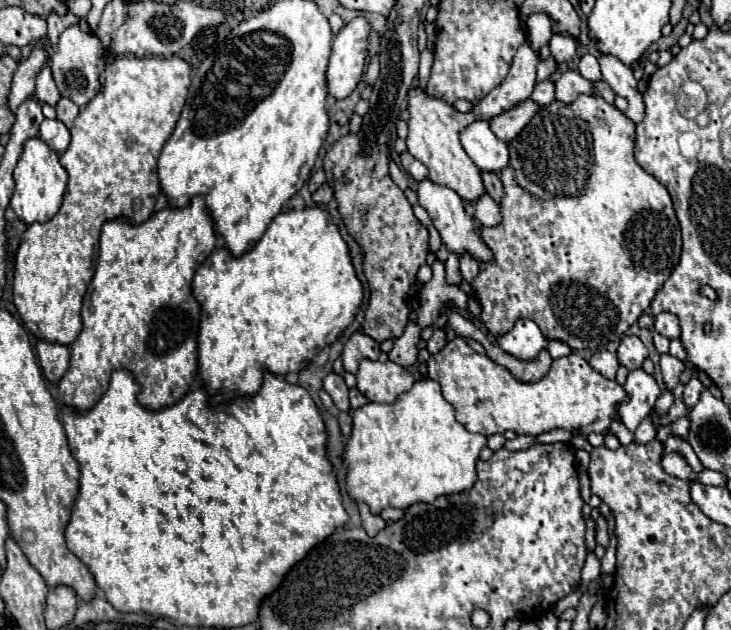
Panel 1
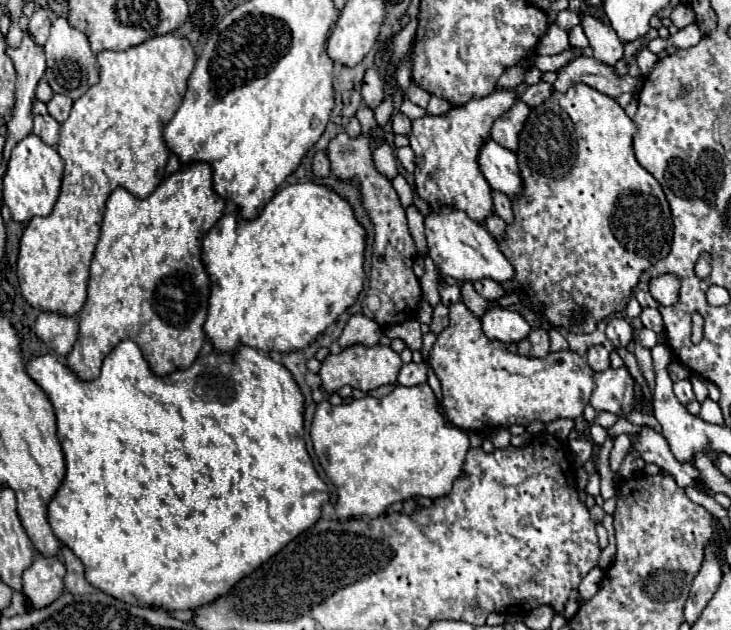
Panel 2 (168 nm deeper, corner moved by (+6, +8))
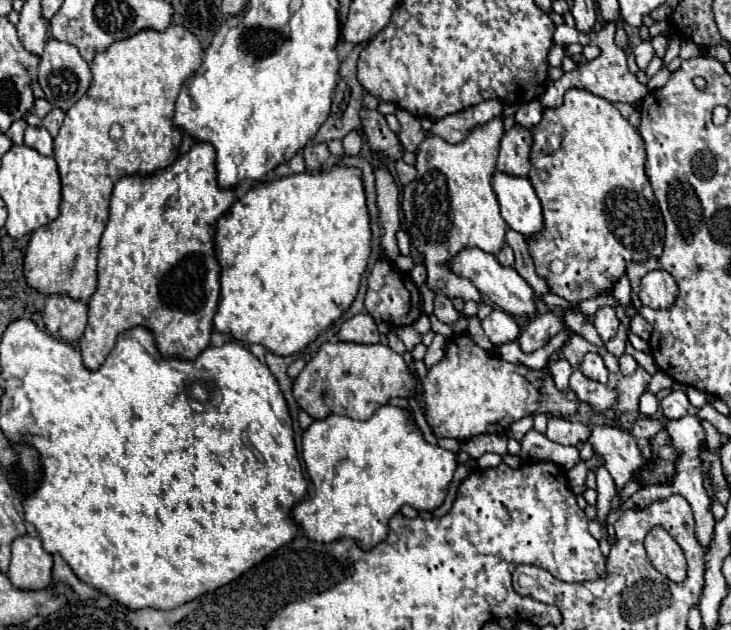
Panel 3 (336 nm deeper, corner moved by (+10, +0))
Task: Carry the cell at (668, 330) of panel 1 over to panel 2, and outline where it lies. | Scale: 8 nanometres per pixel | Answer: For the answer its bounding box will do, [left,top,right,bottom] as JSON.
[640,307,664,333]

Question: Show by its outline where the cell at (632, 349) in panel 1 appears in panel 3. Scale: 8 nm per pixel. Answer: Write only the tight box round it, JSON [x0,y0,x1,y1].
[594,307,620,343]

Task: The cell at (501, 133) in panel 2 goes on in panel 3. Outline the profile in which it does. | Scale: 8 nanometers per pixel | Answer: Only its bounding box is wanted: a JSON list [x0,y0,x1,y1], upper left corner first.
[496,127,532,177]

